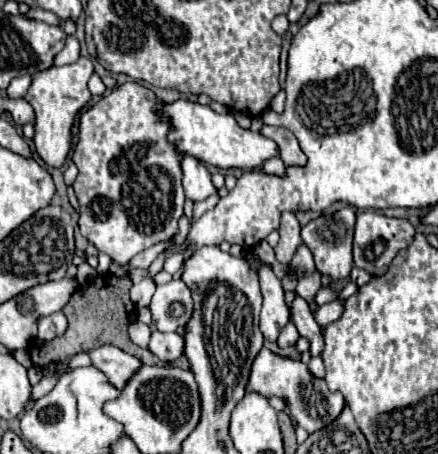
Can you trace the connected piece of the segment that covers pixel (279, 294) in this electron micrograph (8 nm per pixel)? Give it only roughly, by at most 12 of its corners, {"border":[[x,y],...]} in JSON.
{"border":[[256,258],[264,296],[260,332],[276,342],[288,324],[280,278]]}

